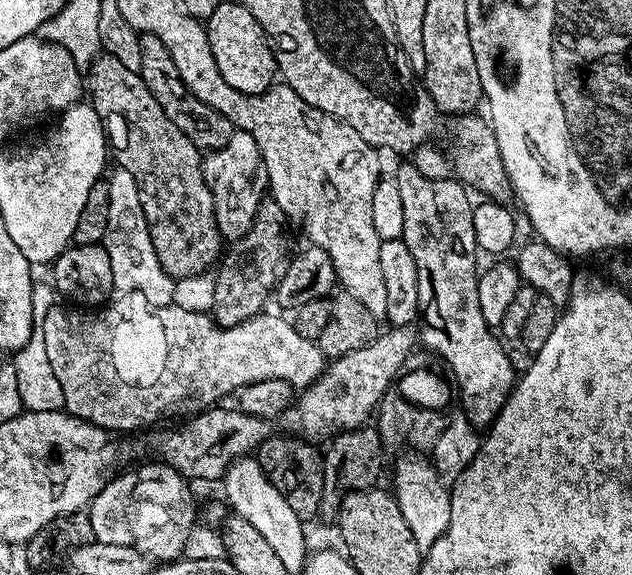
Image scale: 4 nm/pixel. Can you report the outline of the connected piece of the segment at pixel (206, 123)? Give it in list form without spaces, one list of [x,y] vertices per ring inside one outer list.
[[[142,35],[139,43],[141,44],[139,74],[145,80],[149,92],[153,92],[157,104],[161,104],[165,116],[169,116],[173,120],[173,124],[177,124],[177,128],[181,128],[181,132],[185,132],[185,136],[189,136],[189,140],[193,140],[193,144],[198,146],[200,151],[220,150],[236,134],[235,125],[229,120],[225,120],[225,116],[221,116],[221,112],[209,108],[209,104],[201,104],[201,100],[197,100],[193,96],[193,92],[189,92],[189,88],[185,88],[185,84],[177,72],[177,64],[173,64],[173,56],[169,56],[169,48],[165,48],[165,44],[161,44],[161,40],[157,40],[157,36]]]

